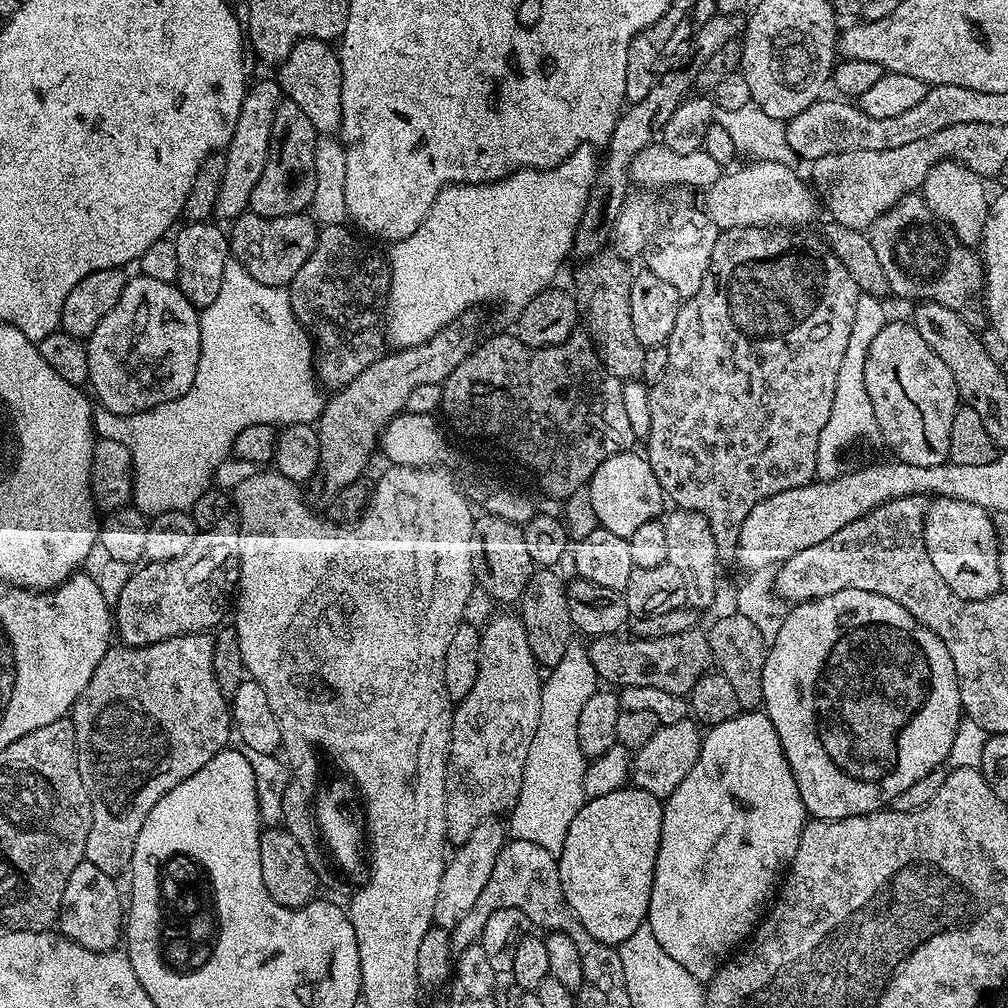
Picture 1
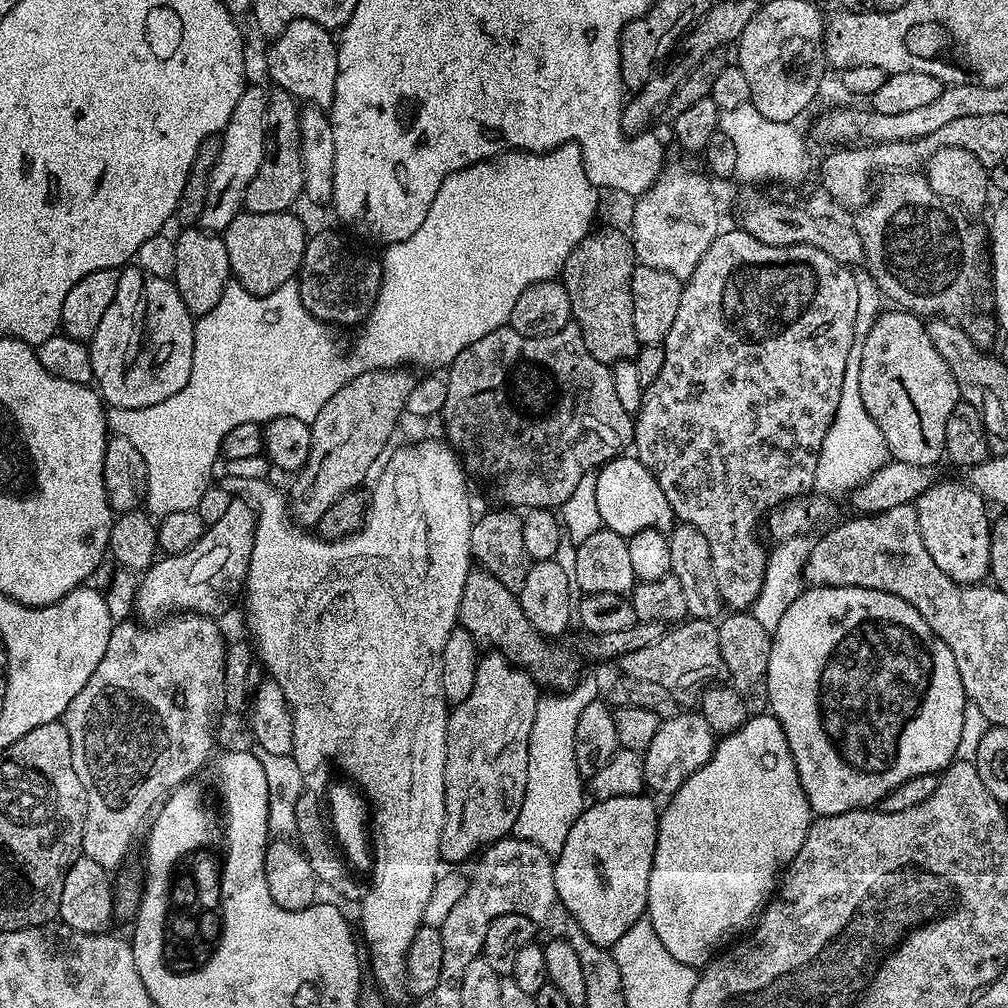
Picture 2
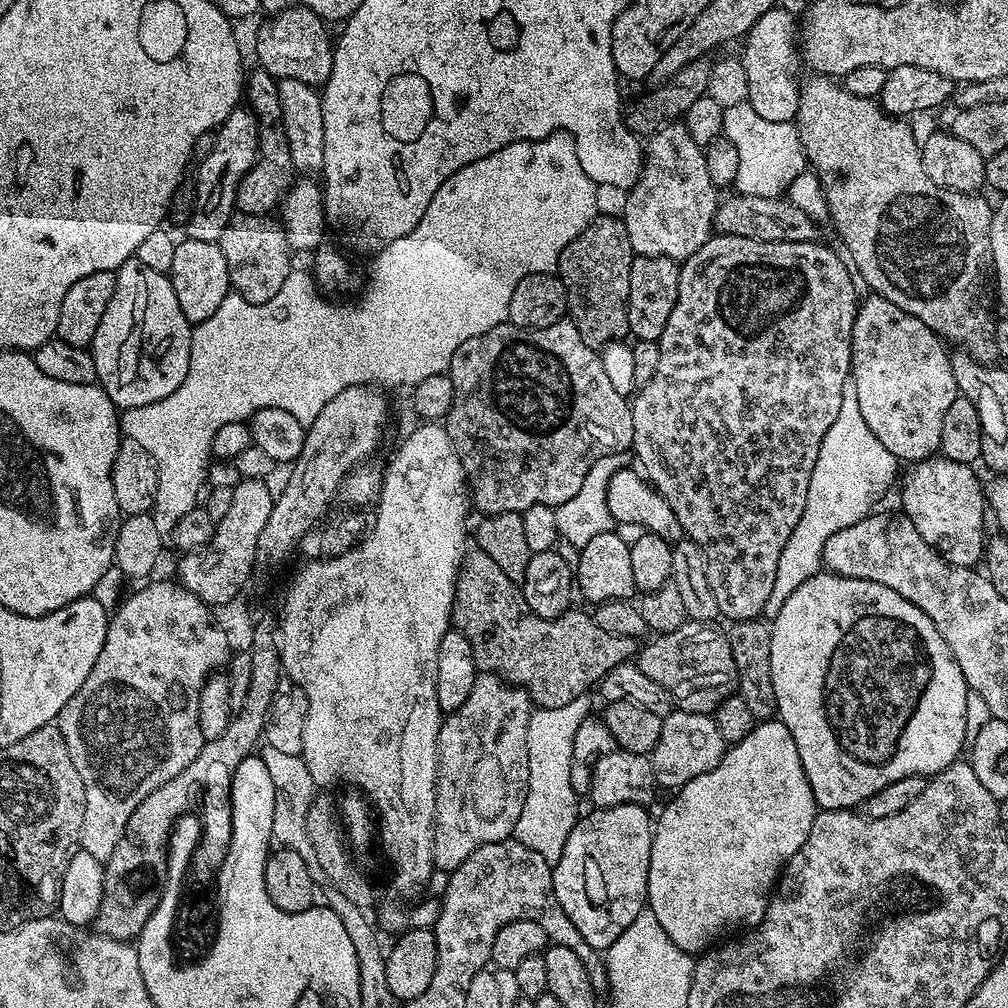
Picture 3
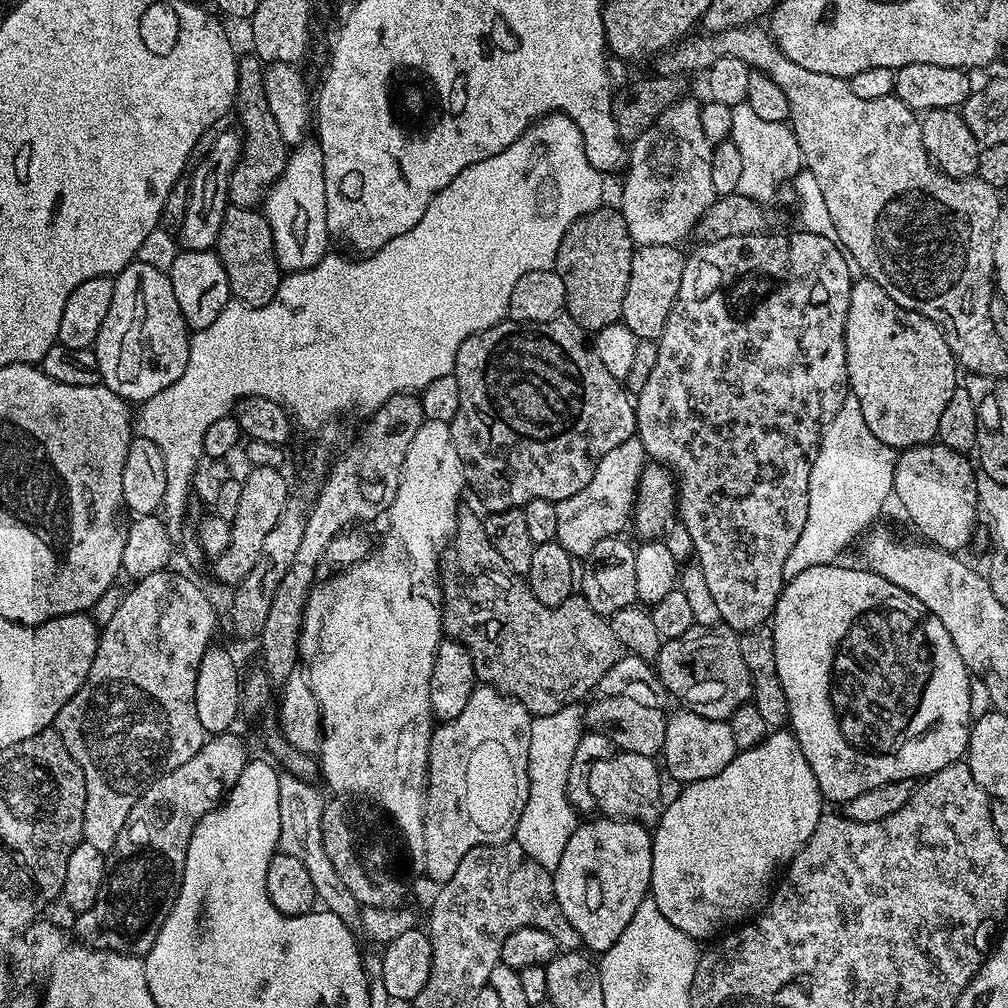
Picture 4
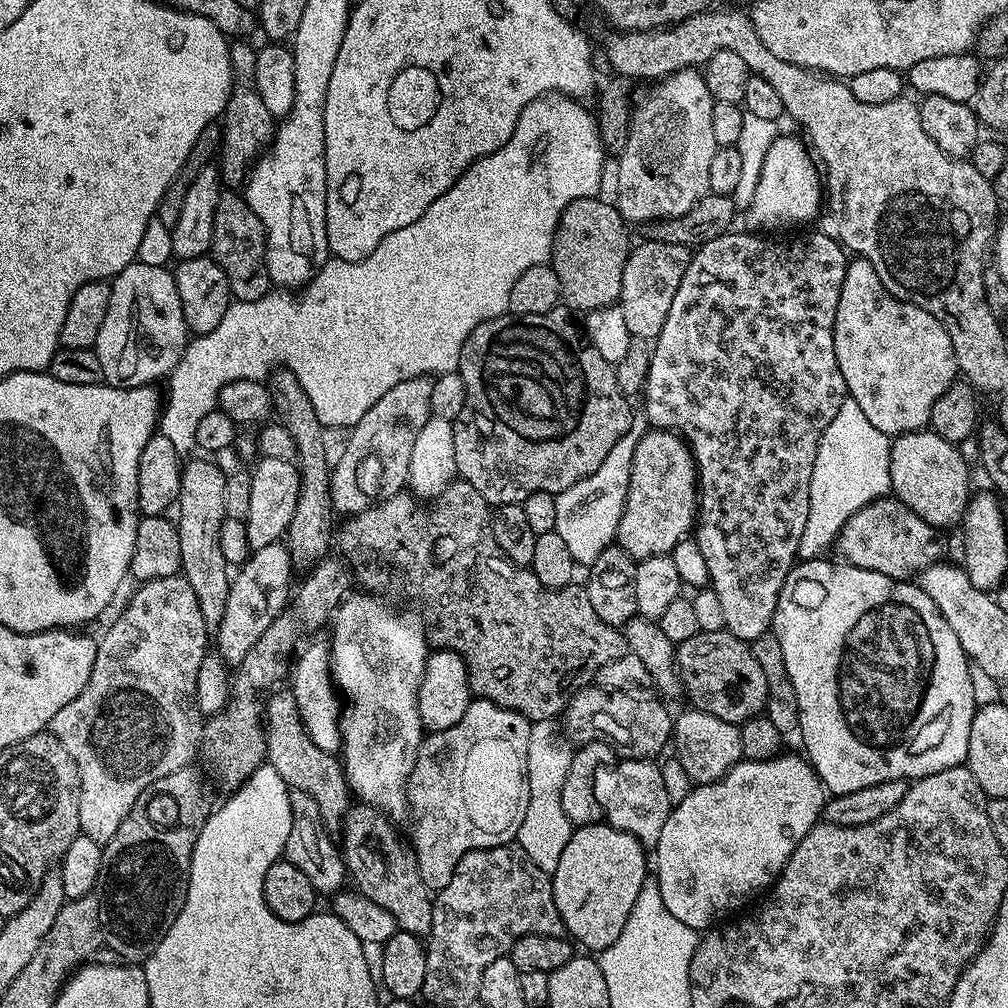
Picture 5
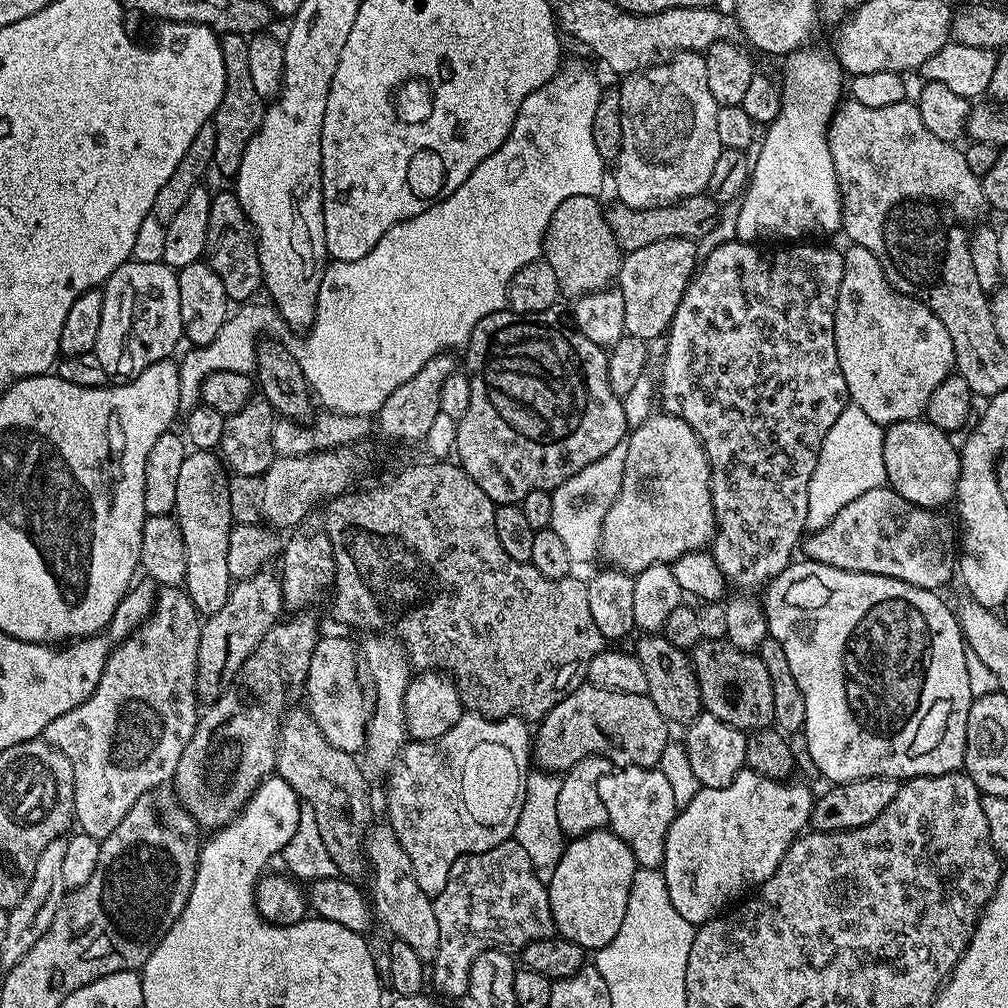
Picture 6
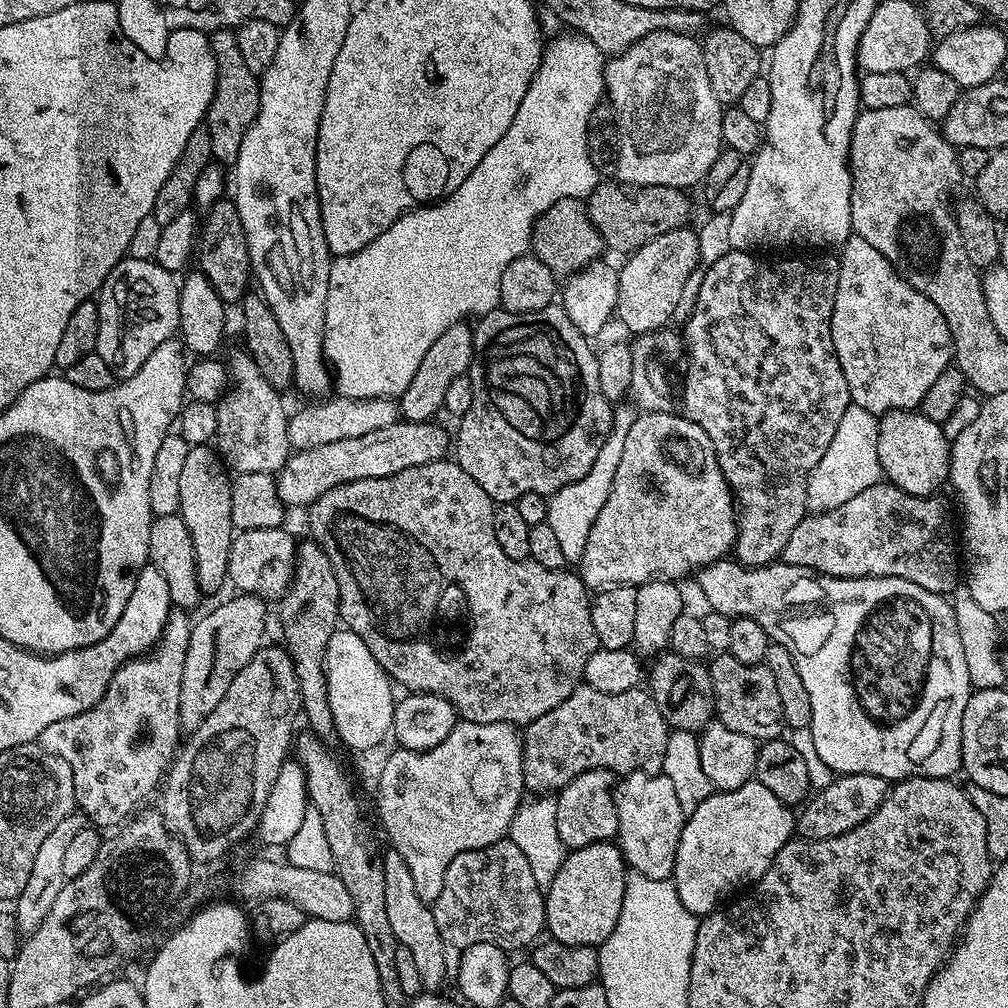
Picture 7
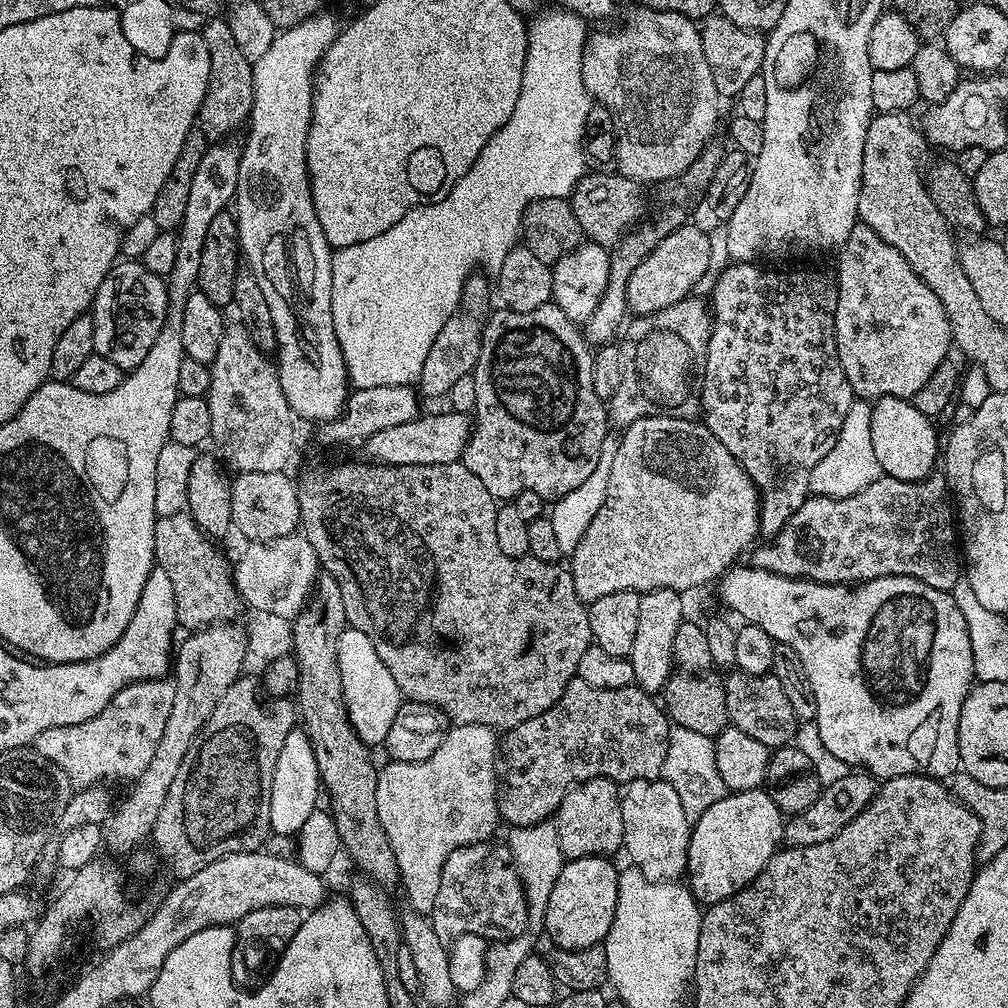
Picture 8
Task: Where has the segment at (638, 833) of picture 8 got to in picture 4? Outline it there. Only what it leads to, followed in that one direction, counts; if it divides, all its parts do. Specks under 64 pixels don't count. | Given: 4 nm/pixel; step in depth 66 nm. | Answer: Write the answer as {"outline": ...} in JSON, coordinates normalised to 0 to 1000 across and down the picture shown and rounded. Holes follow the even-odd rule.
{"outline":[[[616,745],[605,752],[597,752],[597,756],[589,756],[585,760],[585,788],[589,788],[592,803],[608,813],[631,813],[640,819],[651,818],[659,804],[654,792],[657,762],[651,757],[648,751],[641,748]]]}

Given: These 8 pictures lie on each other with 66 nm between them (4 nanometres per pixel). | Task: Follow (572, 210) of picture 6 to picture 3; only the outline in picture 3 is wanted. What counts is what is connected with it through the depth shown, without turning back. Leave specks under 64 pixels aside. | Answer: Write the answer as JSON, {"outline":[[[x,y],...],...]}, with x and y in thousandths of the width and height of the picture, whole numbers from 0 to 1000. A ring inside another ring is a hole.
{"outline":[[[592,213],[565,244],[558,248],[554,273],[563,288],[563,313],[573,323],[573,331],[577,331],[581,343],[594,347],[606,337],[624,332],[623,293],[628,257],[625,232],[614,213]]]}

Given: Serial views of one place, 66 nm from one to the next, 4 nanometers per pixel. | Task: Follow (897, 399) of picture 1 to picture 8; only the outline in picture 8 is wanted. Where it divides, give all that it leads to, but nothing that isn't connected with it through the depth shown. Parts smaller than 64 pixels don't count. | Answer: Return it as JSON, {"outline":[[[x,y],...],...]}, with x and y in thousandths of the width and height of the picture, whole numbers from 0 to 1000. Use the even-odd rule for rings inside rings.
{"outline":[[[850,220],[847,228],[843,228],[843,236],[837,245],[832,247],[833,271],[827,277],[831,283],[831,300],[829,301],[829,346],[835,359],[835,367],[843,379],[846,390],[852,396],[868,399],[877,393],[902,396],[931,367],[937,357],[941,356],[945,348],[944,328],[938,315],[938,308],[935,308],[935,300],[931,300],[931,292],[911,276],[911,272],[903,264],[887,244],[875,240],[863,224]]]}

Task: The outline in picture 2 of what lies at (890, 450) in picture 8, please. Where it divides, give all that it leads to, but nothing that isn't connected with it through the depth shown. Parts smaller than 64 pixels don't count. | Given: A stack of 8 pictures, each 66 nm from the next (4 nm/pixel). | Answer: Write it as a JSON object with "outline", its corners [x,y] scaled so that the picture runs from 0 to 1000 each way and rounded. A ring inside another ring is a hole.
{"outline":[[[933,476],[921,481],[907,497],[915,538],[927,554],[927,562],[951,579],[970,579],[981,570],[982,562],[982,511],[981,501],[975,492],[959,479]]]}

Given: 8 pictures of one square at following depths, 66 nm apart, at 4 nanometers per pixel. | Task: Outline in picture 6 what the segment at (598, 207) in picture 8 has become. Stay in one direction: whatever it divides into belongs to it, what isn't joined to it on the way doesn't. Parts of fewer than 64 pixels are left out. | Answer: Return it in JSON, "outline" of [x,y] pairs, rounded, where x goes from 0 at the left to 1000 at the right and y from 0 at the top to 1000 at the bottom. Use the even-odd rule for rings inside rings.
{"outline":[[[695,192],[686,194],[672,202],[662,202],[652,206],[622,206],[620,202],[608,201],[601,213],[605,220],[605,228],[609,228],[609,236],[620,251],[637,248],[637,244],[645,244],[645,240],[657,240],[657,236],[681,236],[692,239],[709,222],[712,203],[705,194]]]}

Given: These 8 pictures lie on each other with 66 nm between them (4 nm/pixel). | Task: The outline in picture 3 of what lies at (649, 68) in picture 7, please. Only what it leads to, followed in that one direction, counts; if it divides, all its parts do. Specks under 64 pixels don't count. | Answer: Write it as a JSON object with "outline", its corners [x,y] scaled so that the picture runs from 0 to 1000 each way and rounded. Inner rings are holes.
{"outline":[[[664,121],[642,136],[639,143],[639,168],[635,179],[622,191],[617,217],[625,232],[625,244],[631,254],[656,254],[672,260],[684,258],[708,230],[712,188],[704,181],[698,147],[681,129],[678,121]]]}

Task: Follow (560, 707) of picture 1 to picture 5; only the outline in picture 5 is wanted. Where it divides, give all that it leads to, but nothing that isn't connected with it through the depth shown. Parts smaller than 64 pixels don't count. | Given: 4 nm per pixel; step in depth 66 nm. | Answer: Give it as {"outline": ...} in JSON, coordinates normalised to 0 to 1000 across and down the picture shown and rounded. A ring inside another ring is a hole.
{"outline":[[[551,713],[533,714],[526,724],[526,740],[524,741],[524,775],[526,776],[526,796],[522,800],[522,808],[518,812],[518,819],[514,823],[511,836],[522,843],[526,855],[534,859],[534,863],[547,867],[554,851],[558,851],[558,843],[562,832],[562,807],[558,804],[558,780],[562,776],[562,764],[567,755],[569,742],[558,729]]]}

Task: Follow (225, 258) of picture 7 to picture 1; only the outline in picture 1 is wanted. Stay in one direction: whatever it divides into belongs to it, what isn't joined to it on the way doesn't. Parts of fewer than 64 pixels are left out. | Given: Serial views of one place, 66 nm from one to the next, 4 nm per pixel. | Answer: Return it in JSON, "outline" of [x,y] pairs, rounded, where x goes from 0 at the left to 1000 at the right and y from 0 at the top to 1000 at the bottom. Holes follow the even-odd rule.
{"outline":[[[248,209],[241,210],[228,222],[228,254],[240,263],[248,276],[264,284],[281,286],[290,281],[292,272],[300,268],[300,260],[308,256],[314,229],[313,218],[300,210],[280,216],[260,216]]]}

